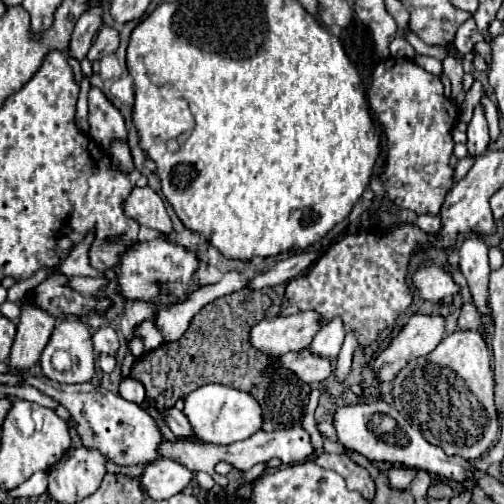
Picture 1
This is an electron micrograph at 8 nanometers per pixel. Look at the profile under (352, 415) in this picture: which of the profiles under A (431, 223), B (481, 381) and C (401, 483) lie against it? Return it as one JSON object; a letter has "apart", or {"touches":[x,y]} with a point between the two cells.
{"A":"apart","B":{"touches":[425,438]},"C":{"touches":[402,465]}}

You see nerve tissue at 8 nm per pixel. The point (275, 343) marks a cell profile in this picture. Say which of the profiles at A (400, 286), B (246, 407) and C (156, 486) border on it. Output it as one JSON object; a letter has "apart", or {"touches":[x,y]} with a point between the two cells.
{"A":{"touches":[305,310]},"B":"apart","C":"apart"}

